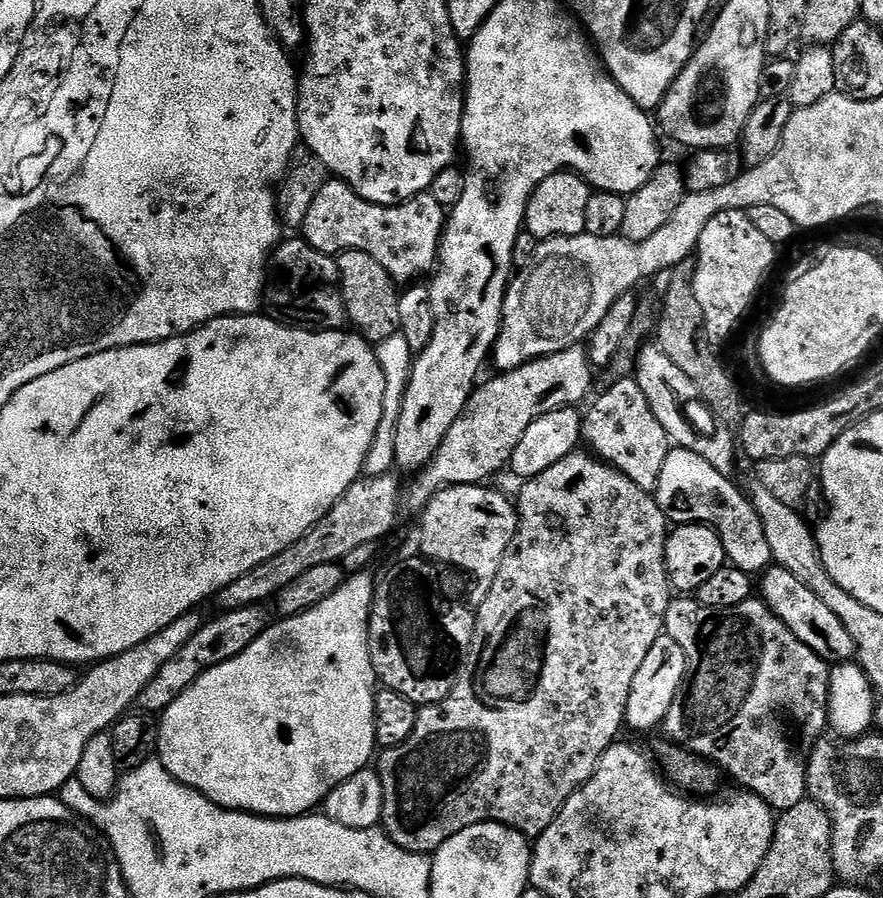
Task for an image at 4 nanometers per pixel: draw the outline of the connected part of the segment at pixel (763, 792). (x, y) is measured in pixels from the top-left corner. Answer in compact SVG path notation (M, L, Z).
M676 598L672 605L666 610L664 619L664 632L670 638L674 638L685 655L685 676L684 684L680 687L680 692L674 698L670 710L666 714L662 725L662 732L665 732L667 739L681 747L687 748L690 752L712 761L719 766L725 773L728 772L737 780L741 789L752 792L755 796L761 796L769 806L777 813L790 810L790 806L798 806L808 796L808 769L802 756L792 749L792 744L788 741L788 736L784 733L784 716L789 716L792 720L821 720L827 721L828 718L828 683L830 682L829 661L822 659L817 652L810 650L806 642L802 642L783 622L768 609L763 599L753 598L742 602L742 606L734 606L730 610L715 612L706 606L702 606L694 598Z

